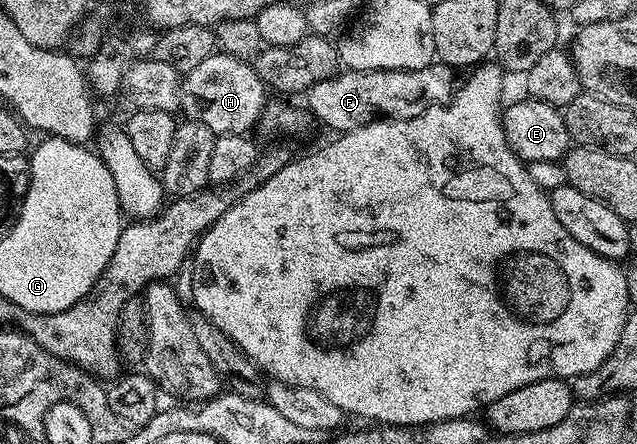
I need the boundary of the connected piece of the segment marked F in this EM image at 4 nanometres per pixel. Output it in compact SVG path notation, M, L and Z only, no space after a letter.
M438 61L432 62L431 66L426 67L425 69L413 69L412 71L353 71L350 69L344 70L342 73L336 74L334 78L317 81L315 85L309 88L305 92L305 99L307 99L307 103L305 102L305 107L308 112L316 120L319 119L324 123L327 127L332 127L332 132L342 133L345 131L352 131L353 129L357 129L358 127L363 127L367 123L373 123L376 119L412 119L413 117L417 117L421 113L425 113L432 107L432 105L446 105L451 102L452 94L457 86L457 78L455 79L456 72L452 70L452 68L448 67L446 63L440 63Z

